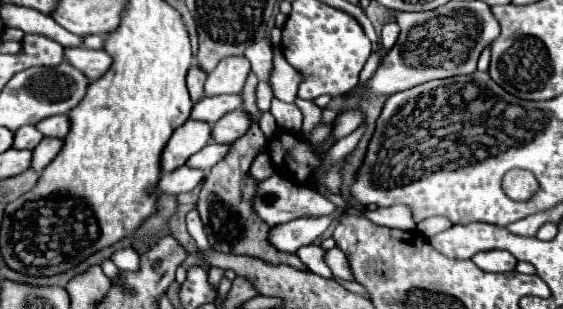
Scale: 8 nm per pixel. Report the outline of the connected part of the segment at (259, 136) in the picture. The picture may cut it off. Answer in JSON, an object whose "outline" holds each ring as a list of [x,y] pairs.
{"outline":[[[251,73],[247,83],[245,83],[245,89],[243,89],[243,111],[247,111],[251,115],[251,129],[239,137],[227,157],[217,163],[203,187],[201,187],[201,193],[199,193],[199,201],[197,201],[197,211],[201,215],[201,221],[205,225],[205,233],[207,233],[207,239],[209,239],[209,245],[215,249],[215,251],[221,251],[221,253],[231,253],[231,255],[247,255],[247,257],[255,257],[255,259],[263,259],[265,263],[273,263],[273,265],[289,265],[289,267],[295,267],[299,271],[309,271],[301,259],[295,255],[295,253],[281,253],[277,251],[271,243],[269,243],[269,231],[271,231],[271,225],[267,225],[253,209],[253,197],[257,193],[257,185],[259,181],[255,181],[253,177],[249,177],[249,167],[251,163],[255,161],[255,157],[261,153],[263,145],[267,143],[263,131],[259,129],[257,121],[259,121],[259,109],[255,107],[255,85],[257,85],[257,79],[255,75]]]}

